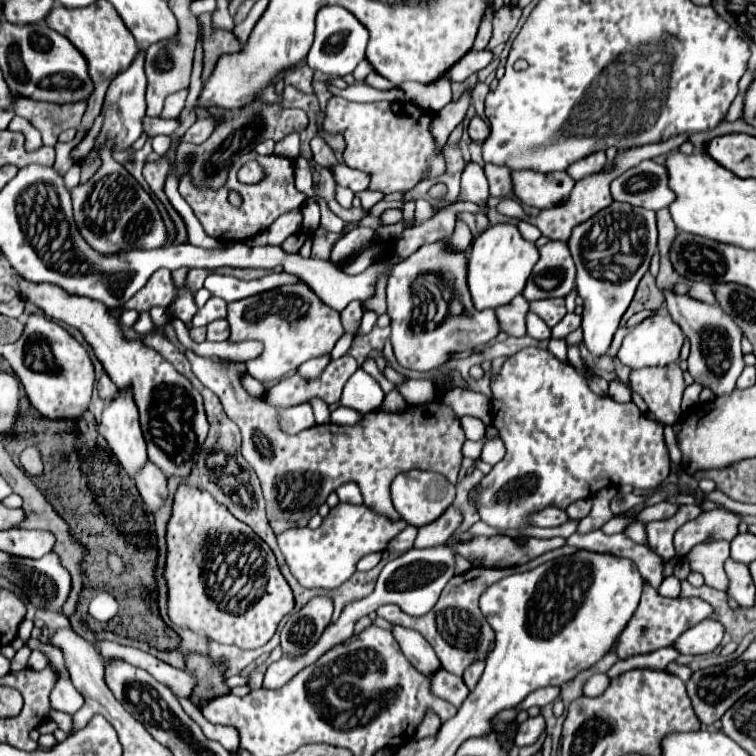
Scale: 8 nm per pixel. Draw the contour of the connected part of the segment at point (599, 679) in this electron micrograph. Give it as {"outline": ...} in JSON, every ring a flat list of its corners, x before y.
{"outline":[[606,673,592,675,592,677,586,681,586,685,584,685,584,695,586,695,586,697,598,697,598,695,602,695,602,693,606,691,608,683,610,683,610,677,608,677]]}

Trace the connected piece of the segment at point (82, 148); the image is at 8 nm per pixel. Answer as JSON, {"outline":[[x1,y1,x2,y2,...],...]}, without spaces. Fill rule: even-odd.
{"outline":[[98,117,98,119,94,121,94,127,90,129,88,137,84,137,84,141,82,141,80,145,76,145,76,149,72,151,72,159,74,159,74,161,80,161,80,159,82,159,82,157,92,149,92,145,94,145,94,137,98,135,100,125,102,125,102,117]]}

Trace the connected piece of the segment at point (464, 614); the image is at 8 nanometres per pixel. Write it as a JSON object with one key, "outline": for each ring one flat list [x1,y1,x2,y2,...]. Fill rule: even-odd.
{"outline":[[570,547,548,551,548,553,540,555,540,557,536,557,534,561,528,561,528,563,518,565,518,567,508,567,508,569,484,569,484,567,478,567,478,569,470,569,470,571,454,577,444,587,442,597,438,599,436,607,424,617,406,615,398,605,382,605,382,607,376,609,376,613,380,617,384,617,386,621,394,623,394,625,402,625,402,627,410,627,410,629,420,631,426,637,426,641,430,641,430,645,434,647,436,655,442,659,442,665,448,671,466,671,474,661,484,659,490,653,492,643,494,643,494,631,490,629,486,617,482,617,480,607,478,607,478,599,484,593,484,589,490,587,492,583,500,581,500,579,508,577,508,575,530,571,530,569,538,567,540,563,546,563,546,561,550,561,554,557,560,557,560,555,566,555,566,553,570,553]]}

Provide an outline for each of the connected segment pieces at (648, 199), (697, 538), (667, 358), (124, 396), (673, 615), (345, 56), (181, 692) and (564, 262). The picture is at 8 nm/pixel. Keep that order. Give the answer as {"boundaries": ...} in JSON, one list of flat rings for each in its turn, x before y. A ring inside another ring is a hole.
{"boundaries":[[[642,161,634,169,628,169,612,181,610,189,616,201,626,201,652,211,660,211,674,201,666,167,654,161]],[[726,509,722,513,704,513,686,522,676,531,674,547,680,555,686,555,692,547,708,539,732,541,738,533,738,523,740,523,740,517]],[[656,313,648,319,644,319,642,323,638,323,624,337,624,341,618,349,618,359,624,365,628,365,630,369,642,369,642,367,650,367,650,365,668,365,672,361,678,361,682,341,684,341,684,333,682,333,680,325,674,323,668,313]],[[120,391,104,409,100,431,124,471,130,479,134,479,136,473,148,463,148,455,138,423,138,409,130,393]],[[646,585,634,617,630,619,630,623,626,625,626,629,618,637,616,653,618,653,620,659,626,659,626,657,632,657,632,655,652,653,656,649,674,645,674,641,686,629,692,629,700,621,712,617,712,613,714,613,714,607,710,603,706,603,704,599,700,599,700,597,688,597,688,599,676,597,676,599,668,599,668,597,658,595,658,591,654,587]],[[328,5,318,11,316,39,306,57,306,63,310,69,322,71,324,75,344,77,344,75,350,75,356,69,356,65,364,59,366,43,368,43,368,29,348,9,338,5]],[[102,641,102,643,98,643,98,649,104,657,120,657,120,659,132,663,132,665,146,669,154,679,158,679,160,683,170,687,170,691,176,697,192,701,194,685,196,685,192,673,176,669,176,667,160,661,158,657,154,657,146,651,140,651,136,647,124,647,124,645,118,645,118,643,112,643,112,641]],[[548,241,540,247,540,261,522,291,528,301,566,297,576,287,576,267,564,241]]]}

